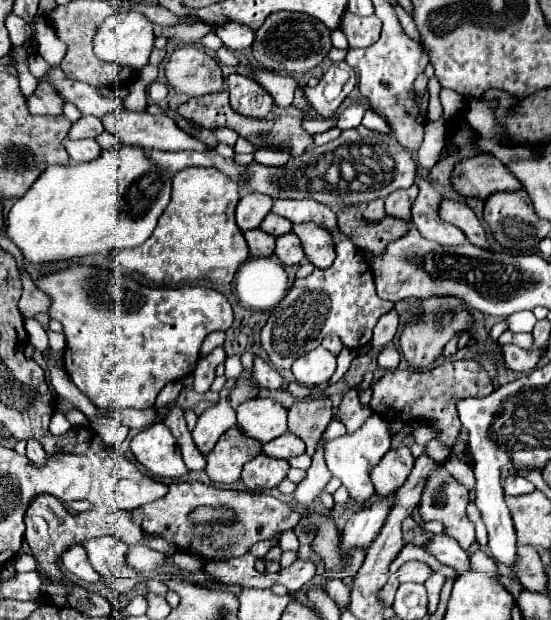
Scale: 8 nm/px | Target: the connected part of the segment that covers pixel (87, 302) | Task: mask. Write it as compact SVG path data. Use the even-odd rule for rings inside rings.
M82 263L34 279L52 303L48 315L64 325L64 369L72 383L98 407L150 409L168 381L190 375L200 345L212 331L232 325L228 299L206 285L152 289L124 273Z

